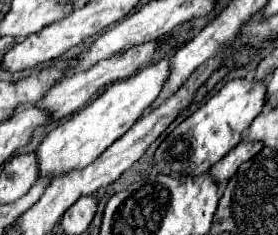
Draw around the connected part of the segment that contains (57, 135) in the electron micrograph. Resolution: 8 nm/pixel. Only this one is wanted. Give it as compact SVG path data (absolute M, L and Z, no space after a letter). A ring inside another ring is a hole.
M165 57L157 63L149 63L147 67L139 69L131 77L109 85L85 109L73 113L69 119L65 119L55 129L51 129L37 149L41 177L45 177L49 173L53 177L57 177L75 167L87 167L89 163L93 163L111 143L115 143L121 135L125 135L139 117L145 115L145 111L153 105L153 101L159 97L163 85L167 83L169 73L171 73L169 57Z

